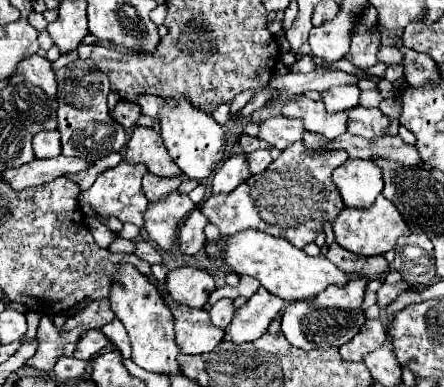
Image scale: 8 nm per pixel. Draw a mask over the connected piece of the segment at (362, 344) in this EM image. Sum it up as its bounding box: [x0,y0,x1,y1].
[339,320,387,362]

